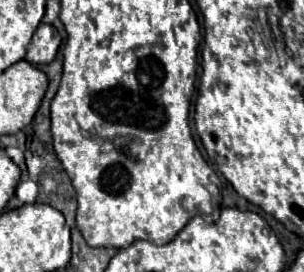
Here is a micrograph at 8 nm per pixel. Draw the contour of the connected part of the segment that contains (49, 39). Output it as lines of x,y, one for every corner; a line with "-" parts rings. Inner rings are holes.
41,23
37,27
37,31
33,33
33,39
29,43
25,61
29,61
31,65
51,63
55,59
55,55
57,55
59,45
61,45
59,31
49,23

